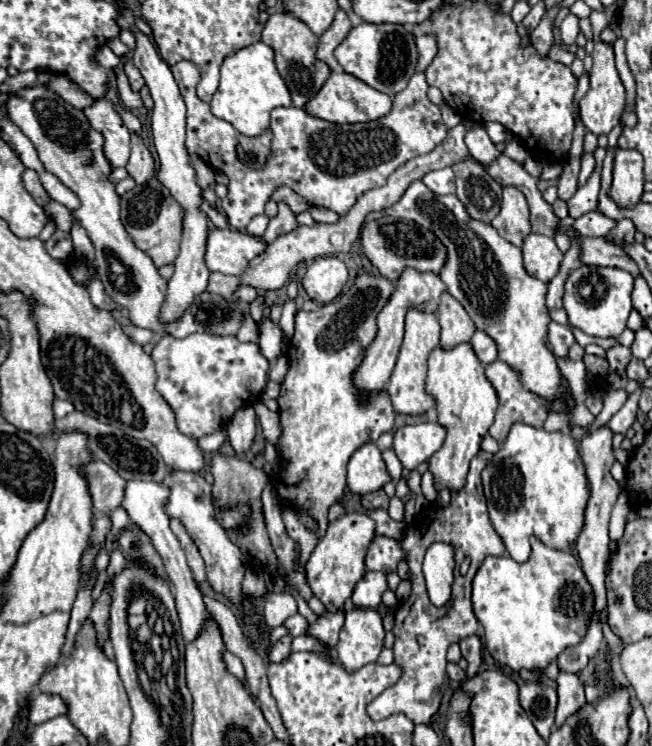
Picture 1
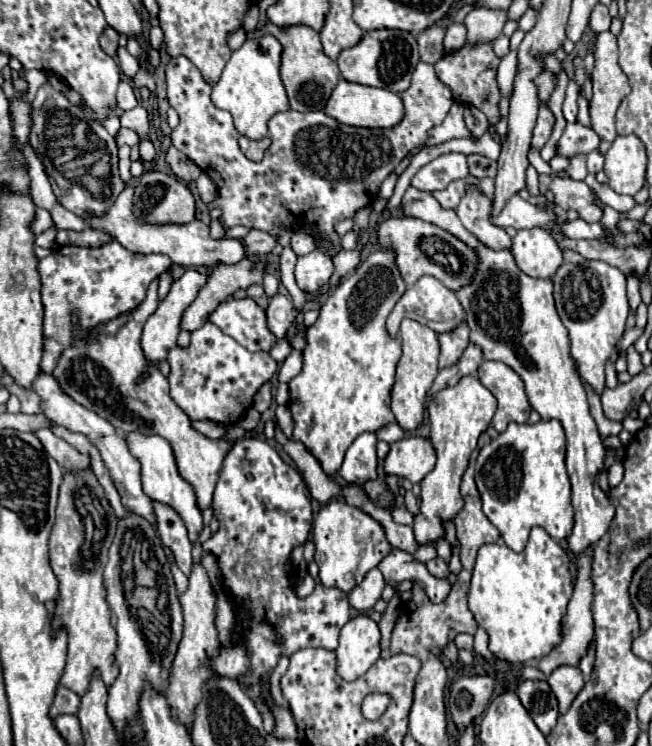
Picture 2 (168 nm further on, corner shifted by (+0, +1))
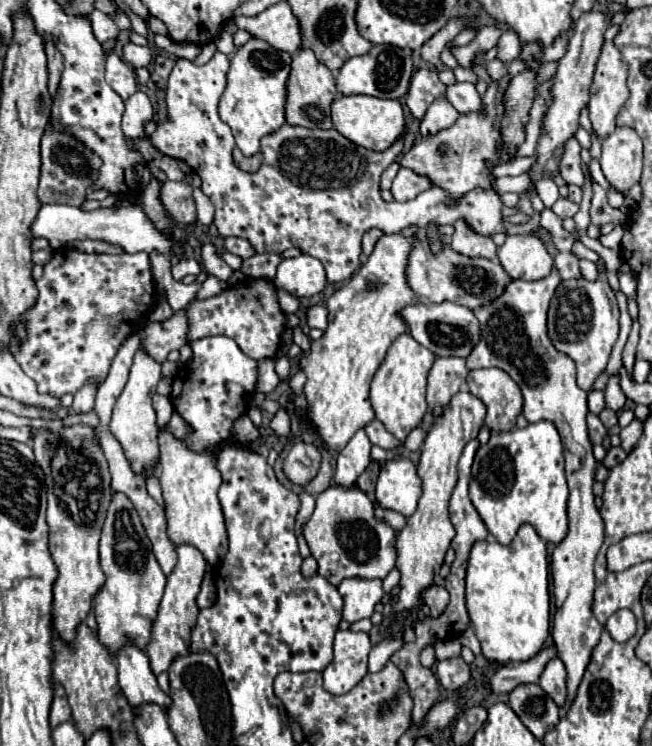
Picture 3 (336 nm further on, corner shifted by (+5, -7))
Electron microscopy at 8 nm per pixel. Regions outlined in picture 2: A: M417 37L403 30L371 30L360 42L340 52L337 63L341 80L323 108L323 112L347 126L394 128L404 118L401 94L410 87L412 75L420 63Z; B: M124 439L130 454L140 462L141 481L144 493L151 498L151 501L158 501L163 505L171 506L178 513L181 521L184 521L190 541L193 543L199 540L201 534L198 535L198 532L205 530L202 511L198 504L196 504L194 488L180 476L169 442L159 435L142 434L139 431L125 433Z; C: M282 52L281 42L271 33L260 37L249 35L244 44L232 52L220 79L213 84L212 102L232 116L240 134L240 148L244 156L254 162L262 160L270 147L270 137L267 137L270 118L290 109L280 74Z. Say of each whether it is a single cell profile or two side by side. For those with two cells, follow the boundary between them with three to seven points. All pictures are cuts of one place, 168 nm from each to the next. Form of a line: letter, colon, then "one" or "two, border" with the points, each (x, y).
A: two, border (341, 79), (364, 85), (384, 87), (400, 95)
B: one
C: two, border (240, 135), (245, 135), (251, 139), (266, 137)

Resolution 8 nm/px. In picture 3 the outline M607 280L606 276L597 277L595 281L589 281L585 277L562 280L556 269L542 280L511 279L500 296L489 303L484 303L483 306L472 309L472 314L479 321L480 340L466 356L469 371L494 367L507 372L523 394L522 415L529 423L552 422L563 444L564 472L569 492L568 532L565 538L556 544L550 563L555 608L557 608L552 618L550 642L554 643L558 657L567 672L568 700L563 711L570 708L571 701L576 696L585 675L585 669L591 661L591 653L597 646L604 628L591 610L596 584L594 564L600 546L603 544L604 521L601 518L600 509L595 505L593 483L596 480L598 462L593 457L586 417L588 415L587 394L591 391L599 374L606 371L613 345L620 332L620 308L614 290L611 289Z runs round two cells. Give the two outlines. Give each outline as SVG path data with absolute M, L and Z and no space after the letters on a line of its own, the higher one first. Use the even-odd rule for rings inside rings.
M553 269L551 271L551 274L549 276L542 278L542 280L536 280L536 281L520 281L520 279L511 279L509 283L507 283L507 286L504 287L503 292L500 296L497 296L497 298L492 299L489 303L484 303L483 306L478 306L474 309L472 309L472 314L477 317L477 320L479 321L479 329L480 329L480 340L479 342L476 342L476 346L474 346L473 350L471 350L471 353L466 356L466 365L467 368L469 368L469 371L480 369L480 368L500 368L501 370L507 372L511 378L513 378L513 381L516 382L517 386L519 386L521 393L523 394L523 410L522 415L525 416L526 420L529 421L529 423L537 423L541 421L548 421L552 422L552 425L555 425L555 429L558 430L559 435L561 437L561 441L563 444L563 453L564 453L564 472L566 475L566 482L568 485L568 532L565 538L559 543L556 544L557 547L553 550L551 563L550 563L550 571L551 571L551 578L553 580L553 595L555 600L555 608L557 610L555 611L554 617L552 618L552 629L550 631L550 642L554 643L555 649L557 649L557 654L559 659L561 659L561 662L563 662L563 665L566 668L567 672L567 691L568 691L568 700L566 702L566 705L563 709L563 711L567 711L568 708L570 708L571 701L574 700L576 696L577 689L579 688L583 675L585 675L585 669L587 669L587 666L589 666L589 662L591 661L591 653L593 653L593 649L595 646L597 646L597 643L600 640L600 634L603 630L603 626L599 624L598 620L596 620L595 615L592 614L591 610L591 603L594 595L594 589L595 589L595 575L594 575L594 564L595 559L597 556L597 553L599 553L600 546L603 544L604 539L604 521L603 518L601 518L600 509L598 506L595 505L595 499L593 493L593 483L595 483L595 474L596 474L596 467L597 467L597 460L593 457L593 449L592 449L592 442L589 438L589 429L587 426L586 417L588 415L588 395L584 390L580 390L579 386L577 386L576 383L576 364L573 362L573 360L570 358L570 356L567 356L567 354L560 352L555 348L555 345L553 342L551 342L551 338L549 336L549 332L547 329L547 320L548 320L548 308L550 306L550 301L552 298L552 295L554 294L556 290L556 286L562 282L562 279L559 277L559 274L556 269Z
M606 276L589 281L585 277L562 280L552 295L548 308L547 329L551 342L576 364L576 383L587 394L599 374L606 371L620 332L620 308Z

